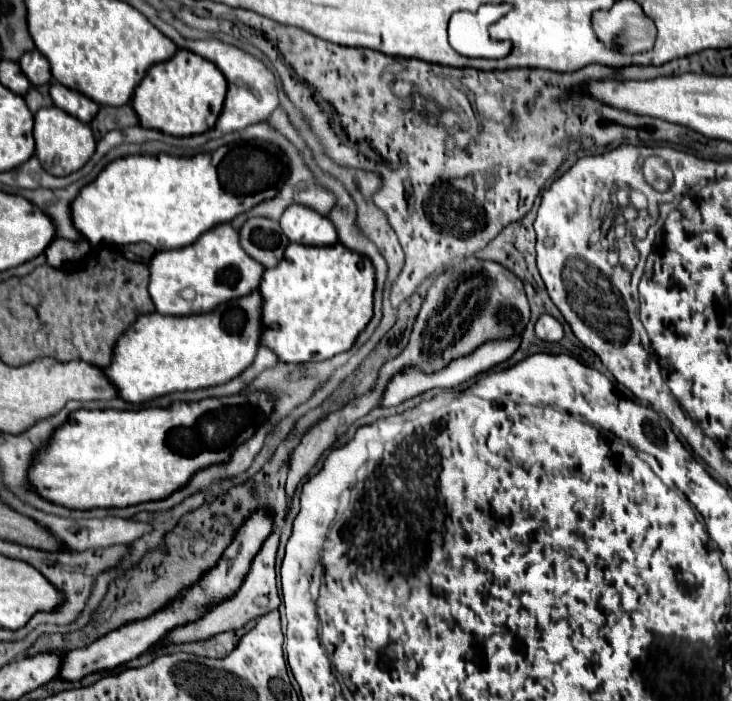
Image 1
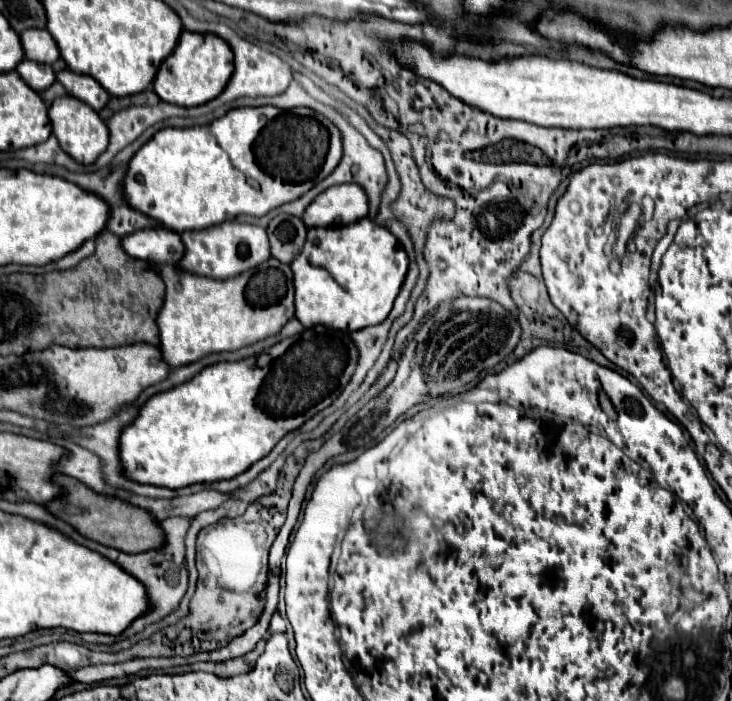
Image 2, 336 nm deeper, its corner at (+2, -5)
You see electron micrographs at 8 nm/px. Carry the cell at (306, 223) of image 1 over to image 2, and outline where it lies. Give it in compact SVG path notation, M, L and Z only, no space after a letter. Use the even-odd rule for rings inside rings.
M340 184L324 190L306 208L302 222L306 228L322 224L322 228L334 228L334 224L352 224L352 220L362 220L368 216L368 198L364 190L356 184Z

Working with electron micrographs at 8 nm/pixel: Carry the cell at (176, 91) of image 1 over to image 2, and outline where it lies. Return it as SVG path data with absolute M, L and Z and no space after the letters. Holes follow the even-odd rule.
M182 32L174 52L158 68L158 74L154 78L154 92L160 96L160 100L170 104L178 104L184 108L200 106L208 100L214 100L224 90L232 76L232 70L232 50L228 44L224 44L224 40L212 34Z

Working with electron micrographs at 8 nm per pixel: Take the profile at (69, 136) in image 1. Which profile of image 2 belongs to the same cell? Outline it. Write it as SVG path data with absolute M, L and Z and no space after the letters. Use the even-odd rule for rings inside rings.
M60 96L52 102L48 116L50 116L50 124L52 124L52 134L58 138L60 148L70 158L74 158L78 164L92 164L106 150L108 128L88 104L76 100L74 96Z

